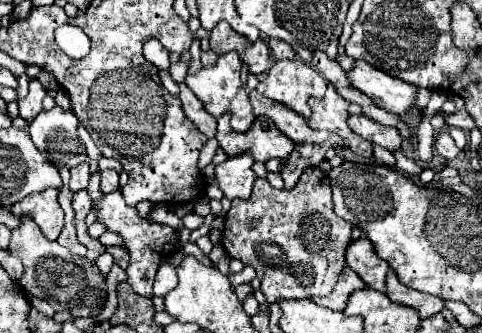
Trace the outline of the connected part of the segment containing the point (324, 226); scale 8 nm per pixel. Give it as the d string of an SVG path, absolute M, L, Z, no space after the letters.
M316 166L302 172L302 178L296 182L294 190L276 190L268 180L258 178L254 182L252 196L248 200L234 200L232 208L226 214L222 246L232 258L240 258L246 266L252 266L256 270L256 276L262 280L260 290L268 298L268 302L276 302L278 298L328 296L334 288L334 282L338 282L338 274L346 266L346 250L352 242L352 224L334 214L328 180L328 174Z

